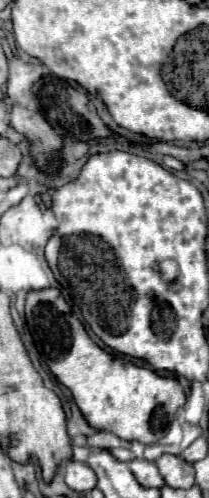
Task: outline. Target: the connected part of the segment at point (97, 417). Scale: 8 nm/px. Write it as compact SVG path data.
M57 288L31 290L27 294L25 318L43 362L55 378L71 390L89 426L111 432L121 440L137 440L141 444L155 444L163 438L177 408L185 404L185 392L175 378L157 376L149 368L135 366L133 362L101 350L73 316Z

